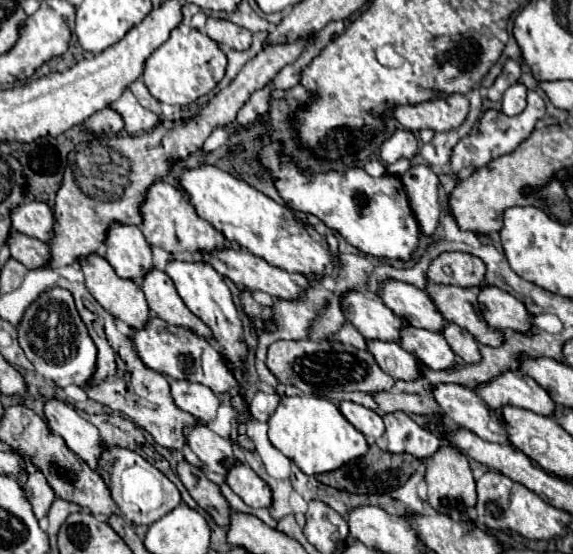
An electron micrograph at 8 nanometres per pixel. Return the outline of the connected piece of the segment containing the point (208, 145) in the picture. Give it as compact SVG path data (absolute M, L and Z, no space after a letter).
M217 127L217 129L209 135L209 139L205 141L203 151L215 151L215 149L219 149L223 143L227 143L229 131L233 131L233 129L235 129L235 127Z

